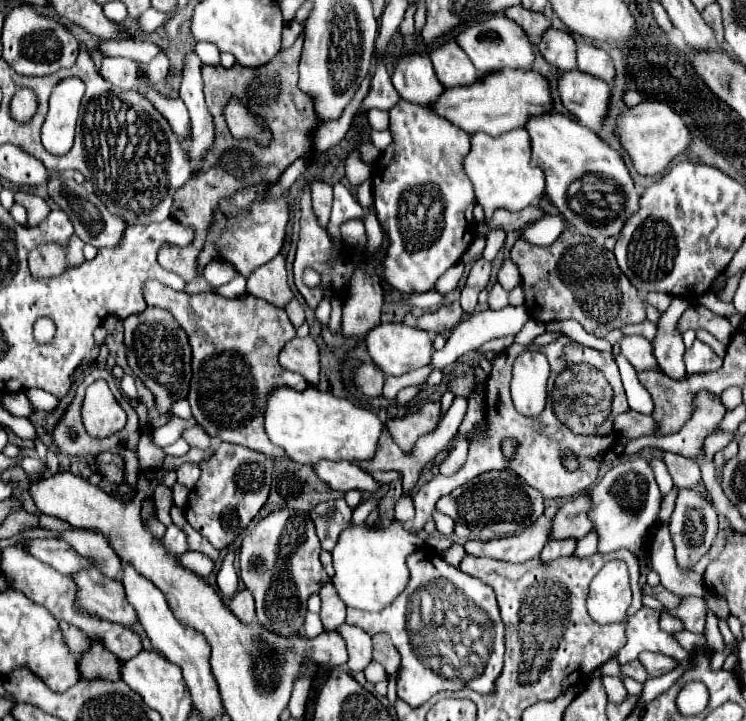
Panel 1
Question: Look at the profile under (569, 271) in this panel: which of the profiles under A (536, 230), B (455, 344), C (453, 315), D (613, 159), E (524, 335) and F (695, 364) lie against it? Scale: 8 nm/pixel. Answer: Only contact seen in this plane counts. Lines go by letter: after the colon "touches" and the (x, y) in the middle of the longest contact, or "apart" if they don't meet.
A: touches (543, 244)
B: touches (527, 311)
C: apart
D: touches (583, 235)
E: touches (537, 320)
F: apart

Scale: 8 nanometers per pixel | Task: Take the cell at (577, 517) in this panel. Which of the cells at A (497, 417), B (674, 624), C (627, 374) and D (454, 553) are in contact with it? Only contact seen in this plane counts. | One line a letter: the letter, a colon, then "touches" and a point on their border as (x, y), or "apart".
A: touches (571, 497)
B: apart
C: apart
D: apart

